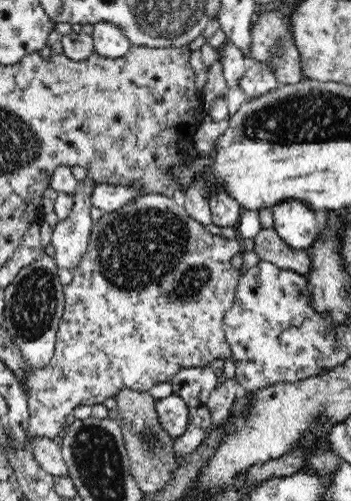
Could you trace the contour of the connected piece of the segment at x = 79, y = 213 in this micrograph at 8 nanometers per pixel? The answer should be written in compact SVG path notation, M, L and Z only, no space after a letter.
M90 178L78 182L78 194L74 198L74 208L69 218L59 221L51 230L52 257L59 268L67 268L71 272L81 264L89 244L92 231L89 210L93 208L89 194L93 185Z

